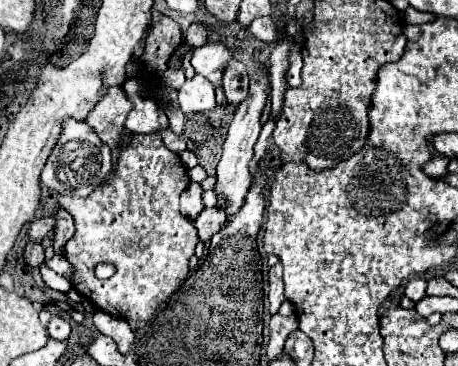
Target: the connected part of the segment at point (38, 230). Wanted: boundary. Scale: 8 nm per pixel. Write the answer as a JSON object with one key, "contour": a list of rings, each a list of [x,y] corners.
{"contour":[[[52,215],[42,217],[42,219],[34,219],[34,221],[30,223],[28,235],[30,235],[32,241],[38,241],[38,243],[40,243],[44,237],[48,237],[48,235],[54,233],[54,225],[56,225],[56,219],[54,219]]]}

